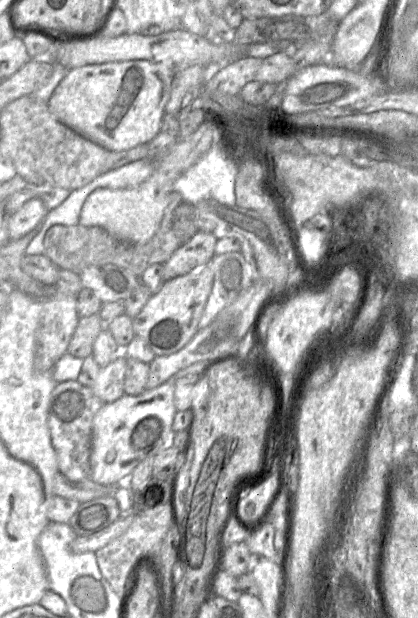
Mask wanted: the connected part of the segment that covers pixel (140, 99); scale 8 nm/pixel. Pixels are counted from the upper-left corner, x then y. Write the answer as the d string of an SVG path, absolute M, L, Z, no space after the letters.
M146 60L74 68L54 90L48 110L62 124L107 152L129 150L148 144L160 132L175 72L172 64Z

